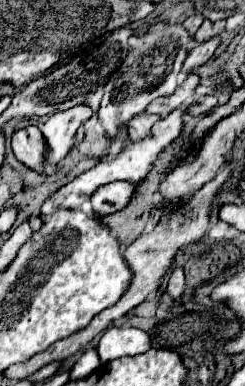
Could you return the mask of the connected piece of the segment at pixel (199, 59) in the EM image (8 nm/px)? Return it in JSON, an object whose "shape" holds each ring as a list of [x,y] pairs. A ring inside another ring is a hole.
{"shape":[[[213,37],[213,39],[209,39],[207,43],[201,43],[201,45],[197,45],[195,49],[191,49],[189,55],[187,55],[187,59],[185,59],[183,73],[187,75],[187,73],[191,73],[193,69],[199,69],[201,65],[205,65],[205,63],[213,57],[217,45],[219,45],[219,37]]]}

